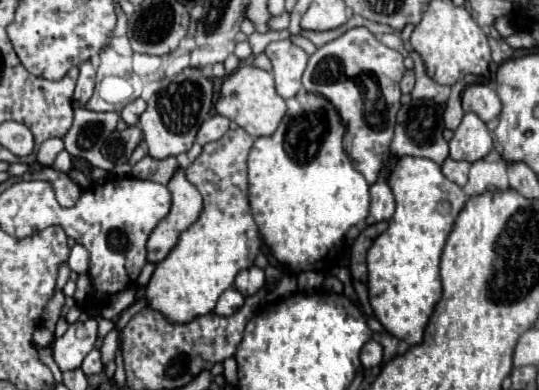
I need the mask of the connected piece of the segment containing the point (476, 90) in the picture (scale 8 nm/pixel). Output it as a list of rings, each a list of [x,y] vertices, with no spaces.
[[[483,83],[469,85],[461,97],[463,97],[463,111],[479,115],[479,119],[483,119],[485,123],[501,113],[501,101],[489,85]]]

